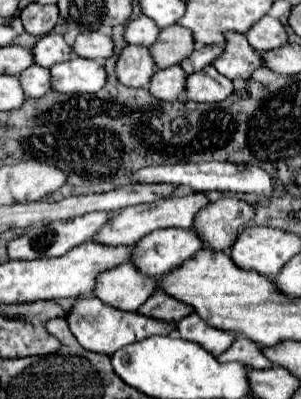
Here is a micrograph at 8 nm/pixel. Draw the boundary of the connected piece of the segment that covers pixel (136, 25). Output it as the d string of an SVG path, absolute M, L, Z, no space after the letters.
M138 16L126 24L126 34L124 38L130 44L140 44L140 46L152 46L158 40L160 28L150 20L148 16Z

